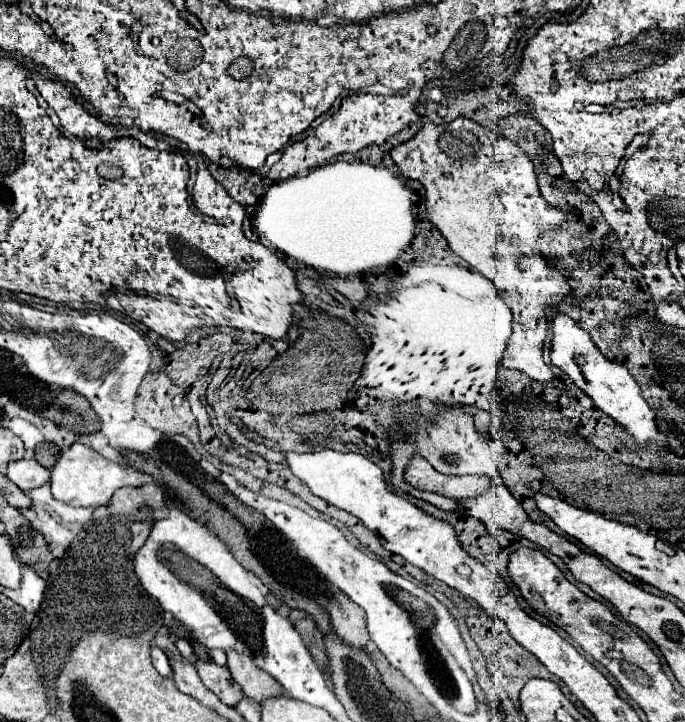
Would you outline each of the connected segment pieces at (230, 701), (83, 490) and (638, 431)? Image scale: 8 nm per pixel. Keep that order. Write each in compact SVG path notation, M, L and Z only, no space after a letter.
M194 661L194 667L202 679L202 683L220 697L222 703L226 705L236 705L244 693L232 679L228 667L220 667L214 661Z
M82 443L70 445L70 449L66 449L60 455L56 465L52 467L52 477L50 477L52 497L62 503L68 503L72 507L106 505L106 501L110 501L114 491L120 487L126 487L126 485L132 485L132 487L140 485L138 471L126 471L120 465L104 459L100 453L96 453L94 449L90 449Z
M556 313L552 319L552 365L560 367L576 387L580 387L588 397L592 397L594 405L604 411L608 417L612 417L618 425L624 427L624 431L638 443L648 445L656 443L664 451L668 451L668 435L662 433L656 425L656 413L648 407L648 403L642 397L642 391L634 377L628 373L628 369L620 363L614 363L606 359L598 347L592 343L590 335L582 331L568 315Z

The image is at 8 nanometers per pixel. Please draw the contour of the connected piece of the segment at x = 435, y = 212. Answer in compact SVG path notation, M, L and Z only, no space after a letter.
M458 117L446 125L434 125L434 123L424 125L416 137L394 147L390 155L406 177L416 179L424 185L428 197L428 219L444 235L450 249L466 263L470 263L476 271L480 271L484 277L488 277L496 285L504 303L512 309L514 327L518 329L512 331L506 343L502 365L510 369L518 369L534 381L552 379L554 375L542 357L544 339L548 335L548 323L550 323L546 311L556 307L566 297L570 285L566 283L566 277L562 277L552 265L548 265L548 261L544 259L544 255L536 245L536 239L542 233L560 229L560 225L566 221L578 221L578 217L570 211L552 207L542 197L538 189L536 169L530 157L516 143L466 117Z

